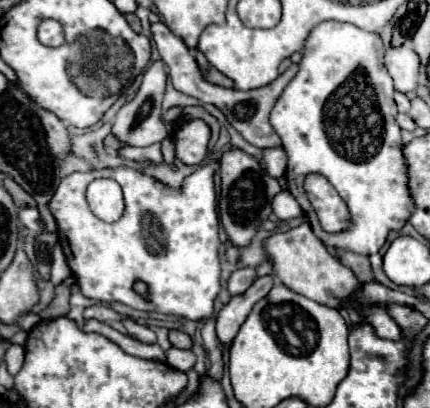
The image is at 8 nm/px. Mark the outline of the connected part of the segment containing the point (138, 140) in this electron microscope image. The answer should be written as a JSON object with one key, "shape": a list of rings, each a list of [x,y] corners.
{"shape":[[[156,60],[144,74],[142,86],[138,88],[136,96],[132,102],[124,104],[118,114],[116,120],[112,122],[112,134],[128,146],[150,146],[156,142],[162,142],[168,136],[168,130],[162,122],[162,96],[164,96],[164,86],[166,86],[166,66],[162,64],[162,60]]]}

